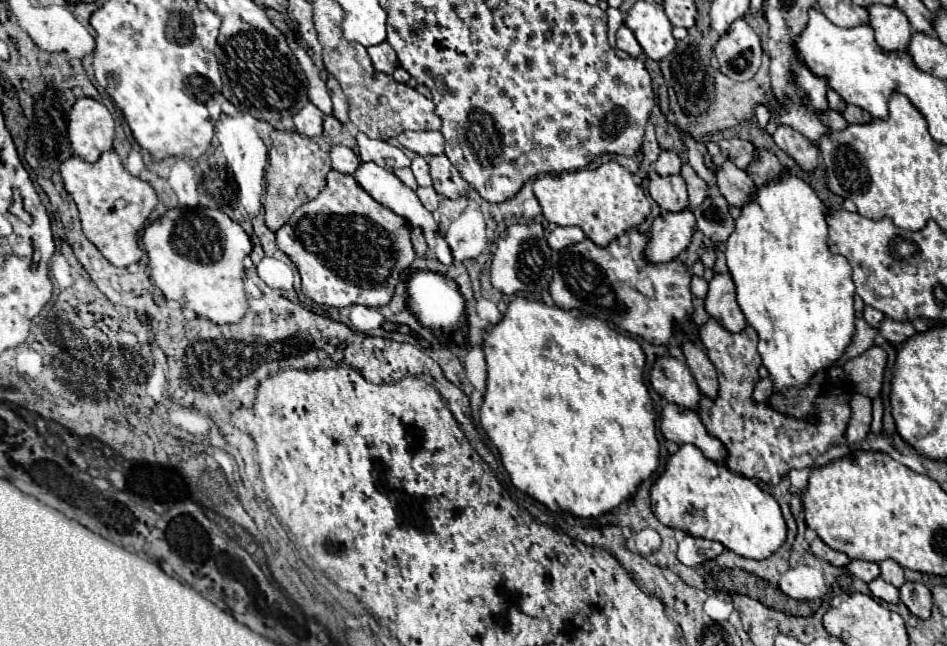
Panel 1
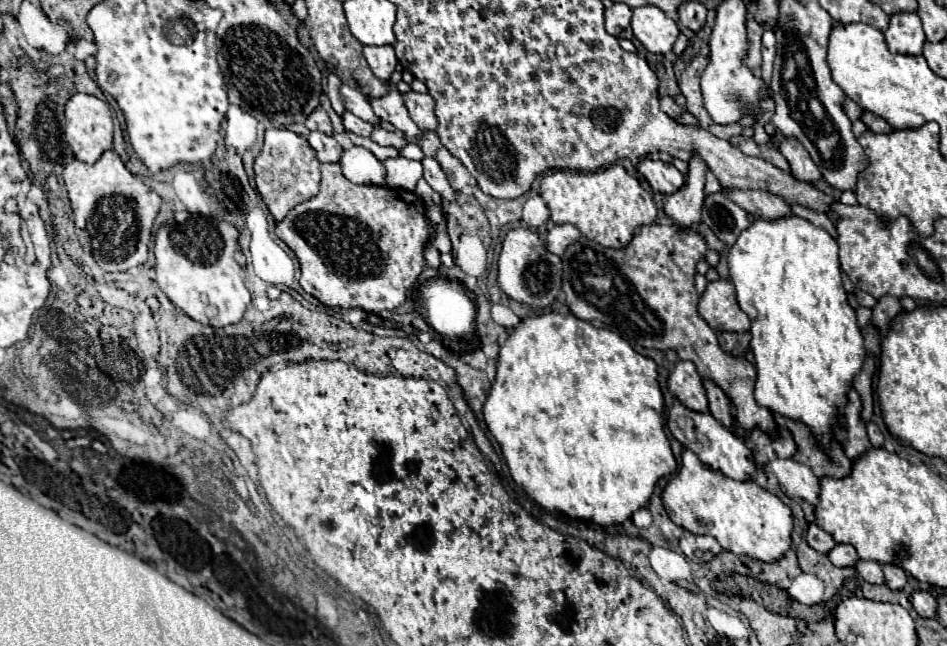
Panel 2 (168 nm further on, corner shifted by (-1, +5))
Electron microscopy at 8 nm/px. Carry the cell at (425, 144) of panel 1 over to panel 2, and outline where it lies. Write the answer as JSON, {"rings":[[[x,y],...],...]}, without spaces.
{"rings":[[[391,85],[391,93],[387,97],[381,97],[381,99],[369,99],[371,101],[371,107],[375,111],[375,115],[381,119],[381,121],[387,121],[391,123],[395,129],[399,129],[407,139],[415,141],[415,139],[421,139],[423,131],[413,123],[413,119],[409,117],[407,109],[403,107],[403,99],[399,95],[399,91]]]}

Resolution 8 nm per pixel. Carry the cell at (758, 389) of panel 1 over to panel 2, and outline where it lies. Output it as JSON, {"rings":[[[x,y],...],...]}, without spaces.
{"rings":[[[655,223],[643,225],[629,241],[629,245],[621,249],[607,249],[607,247],[601,247],[599,243],[589,241],[587,237],[581,237],[577,243],[571,243],[561,257],[561,263],[563,263],[561,289],[565,293],[565,303],[575,317],[583,321],[599,321],[601,325],[607,325],[609,329],[625,335],[625,339],[635,341],[641,347],[659,349],[659,351],[675,349],[679,359],[693,361],[697,367],[697,373],[703,379],[715,381],[727,393],[727,397],[731,399],[737,411],[735,417],[743,429],[761,427],[765,431],[773,431],[775,421],[771,411],[767,407],[761,407],[753,397],[753,389],[757,381],[755,367],[747,359],[739,359],[739,357],[735,359],[723,353],[717,341],[717,333],[705,323],[705,319],[697,311],[699,293],[695,291],[695,281],[693,281],[697,273],[695,263],[703,259],[705,253],[707,253],[707,247],[703,237],[693,229],[685,231],[683,235],[677,225],[655,225]]]}

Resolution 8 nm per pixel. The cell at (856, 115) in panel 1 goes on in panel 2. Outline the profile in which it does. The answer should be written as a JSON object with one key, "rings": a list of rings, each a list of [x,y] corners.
{"rings":[[[863,111],[861,121],[863,121],[871,131],[875,131],[875,133],[891,133],[891,131],[893,131],[893,127],[891,127],[885,119],[877,117],[877,115],[871,113],[871,111]]]}

